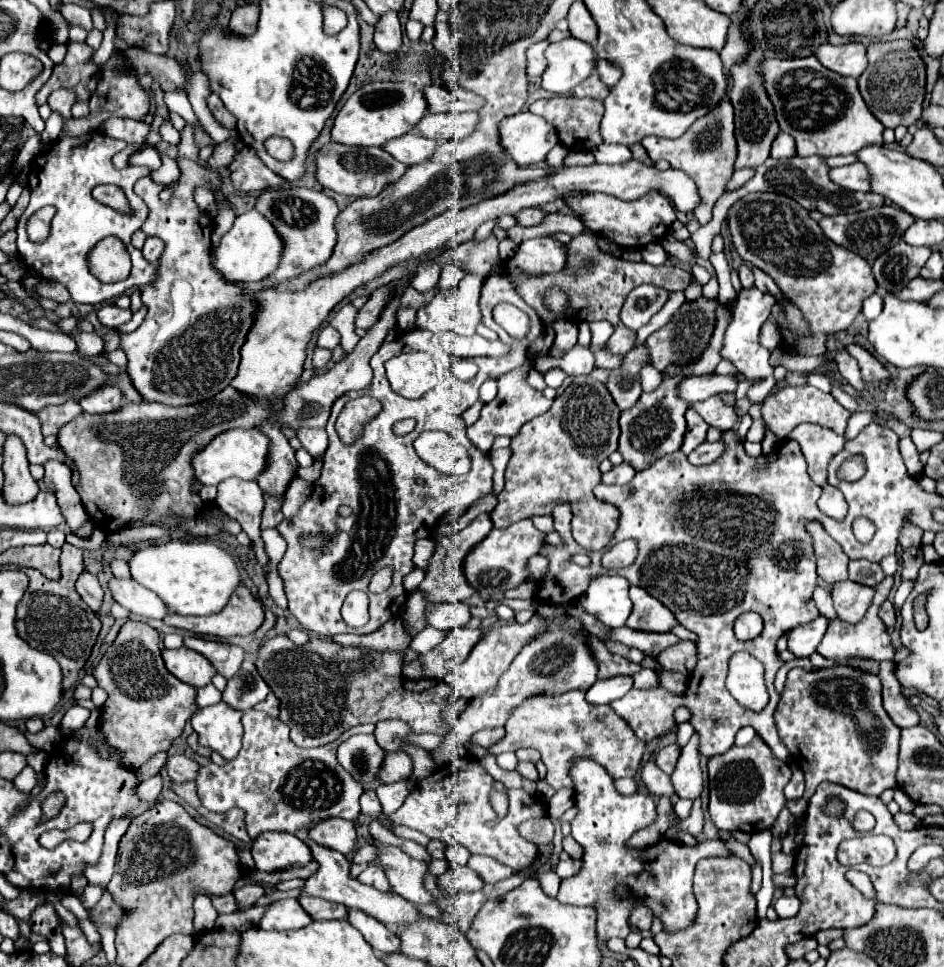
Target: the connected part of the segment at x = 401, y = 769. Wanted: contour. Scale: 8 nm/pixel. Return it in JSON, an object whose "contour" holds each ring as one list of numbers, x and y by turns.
{"contour":[[396,750,396,752,386,754,378,780,382,784,394,784,400,780,408,780,410,774,412,774,412,758,406,752]]}

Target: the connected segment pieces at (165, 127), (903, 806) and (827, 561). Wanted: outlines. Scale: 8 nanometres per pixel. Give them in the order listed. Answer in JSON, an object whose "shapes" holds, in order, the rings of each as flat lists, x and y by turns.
{"shapes":[[[170,122,163,123,159,128,159,132,162,139,172,144,172,146,176,146,180,142,180,133]],[[896,790,896,792,894,792,894,800,896,800,896,804,900,806,900,812,912,814,912,810,914,810,916,804,914,804,906,794,902,794,902,790]],[[812,522,808,526,808,532,814,538,814,548,816,548,816,558,818,558,818,574,822,576,824,582,834,586,834,570,844,570,848,566,848,558,844,550,824,532,824,528,818,522]]]}

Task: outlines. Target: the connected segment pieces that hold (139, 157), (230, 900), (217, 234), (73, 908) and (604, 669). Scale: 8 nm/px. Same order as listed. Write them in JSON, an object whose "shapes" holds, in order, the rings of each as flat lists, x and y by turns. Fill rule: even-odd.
{"shapes":[[[148,148,148,150,132,154,130,156,130,164,144,164,144,166,148,166,154,172,154,170,158,170,162,166,162,160,160,160,156,148]],[[226,894,226,896,210,896,214,908,218,910,218,914,232,914,232,912,238,912,240,906,236,902,236,898,232,894]],[[228,208,220,210,220,214,216,216,216,228,214,228,214,234,212,234,212,254,214,254,214,250,218,248,218,244,220,244,222,236,232,228,234,218,236,218,236,214,234,214,234,212,230,212]],[[65,894,61,904,75,914,78,919,88,919,88,912,79,899,73,894]],[[590,638,590,650,594,650,594,660,598,662,598,678,614,678,614,676,634,676,636,672,642,670,640,664,628,662,626,658,612,654,606,650,606,646,598,644,592,648,592,638]]]}

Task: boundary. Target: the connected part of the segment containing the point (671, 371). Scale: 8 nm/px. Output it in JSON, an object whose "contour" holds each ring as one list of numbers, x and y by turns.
{"contour":[[718,302,718,310,716,310,716,326,714,326,714,334,710,338,710,346,706,346,702,358,698,358,698,362,694,362,694,366,666,366,666,374,668,378,660,384,658,390,650,392,650,394,642,394,640,400,630,408,630,410,624,410,622,416,620,416,620,428,622,428,622,434,620,434,620,446,618,446,618,452,624,456,624,460,636,470,644,470,646,466,652,466,658,458,664,458,666,454,672,454,676,450,680,450,682,446,682,438,684,438,684,432,686,432,686,420,684,420,684,412,688,408,686,402,682,402,682,398,678,398,678,382,682,378,688,378,688,376,706,376,706,374,712,374,718,366,718,362,722,360,720,358,720,348,722,348,722,338,724,338,724,332,730,324,730,318,732,318,732,308,724,306,722,302]]}

